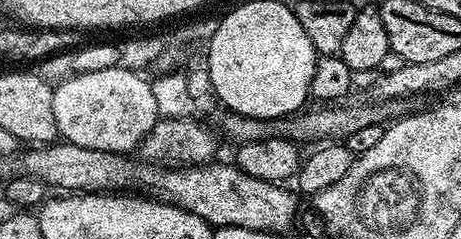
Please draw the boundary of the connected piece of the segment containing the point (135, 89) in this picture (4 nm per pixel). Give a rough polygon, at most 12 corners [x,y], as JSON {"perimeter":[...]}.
{"perimeter":[[117,66],[52,96],[61,138],[133,152],[161,118],[152,84]]}

